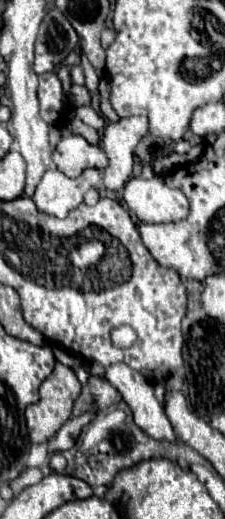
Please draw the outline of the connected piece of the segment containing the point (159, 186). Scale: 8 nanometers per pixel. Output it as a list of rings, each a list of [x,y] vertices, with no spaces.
[[[131,178],[125,184],[123,194],[131,212],[145,224],[169,224],[179,222],[189,214],[189,200],[187,196],[177,190],[169,188],[163,178]]]

